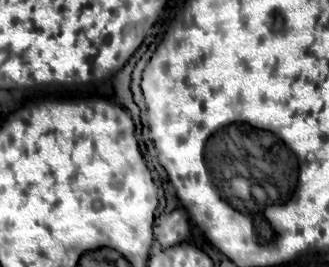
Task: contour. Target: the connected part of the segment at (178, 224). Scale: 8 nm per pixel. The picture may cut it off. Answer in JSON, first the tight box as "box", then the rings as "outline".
{"box":[154,207,190,249],"outline":[[[178,207],[172,213],[164,215],[160,221],[156,221],[154,237],[162,245],[162,249],[184,243],[190,237],[188,213],[182,207]]]}

